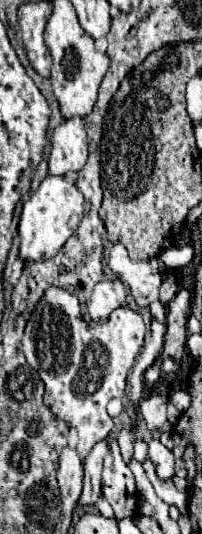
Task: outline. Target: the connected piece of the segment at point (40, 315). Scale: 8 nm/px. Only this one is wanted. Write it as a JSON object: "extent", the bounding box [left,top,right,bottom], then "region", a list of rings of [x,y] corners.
{"extent":[22,287,146,459],"region":[[[50,287],[44,293],[44,297],[36,305],[30,321],[26,323],[26,331],[24,331],[24,339],[22,339],[22,349],[24,349],[26,361],[30,363],[30,367],[34,367],[38,371],[38,375],[42,377],[42,381],[46,385],[46,393],[44,393],[46,405],[52,409],[52,413],[56,417],[68,421],[68,425],[72,425],[78,431],[80,441],[76,445],[76,451],[78,451],[78,455],[82,455],[82,459],[88,455],[88,451],[91,451],[98,441],[104,439],[111,432],[114,423],[106,413],[107,402],[112,398],[125,396],[128,371],[132,369],[134,359],[136,359],[138,351],[142,349],[144,335],[146,335],[146,325],[138,311],[120,307],[118,311],[114,311],[114,315],[106,323],[98,325],[98,323],[82,319],[78,299],[74,295],[70,295],[68,291],[62,291],[60,287]]]}

